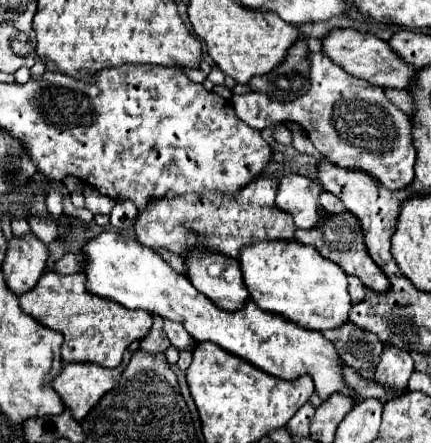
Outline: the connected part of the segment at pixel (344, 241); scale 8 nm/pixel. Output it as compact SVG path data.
M350 211L336 213L336 215L334 213L326 215L316 227L306 229L306 231L296 231L296 239L300 239L300 243L304 243L304 245L312 243L326 259L330 259L336 265L340 265L346 271L346 275L358 277L370 291L374 291L374 293L388 293L388 289L390 289L388 277L372 261L372 257L370 257L370 253L368 253L368 249L364 245L364 231L360 227L360 221Z

